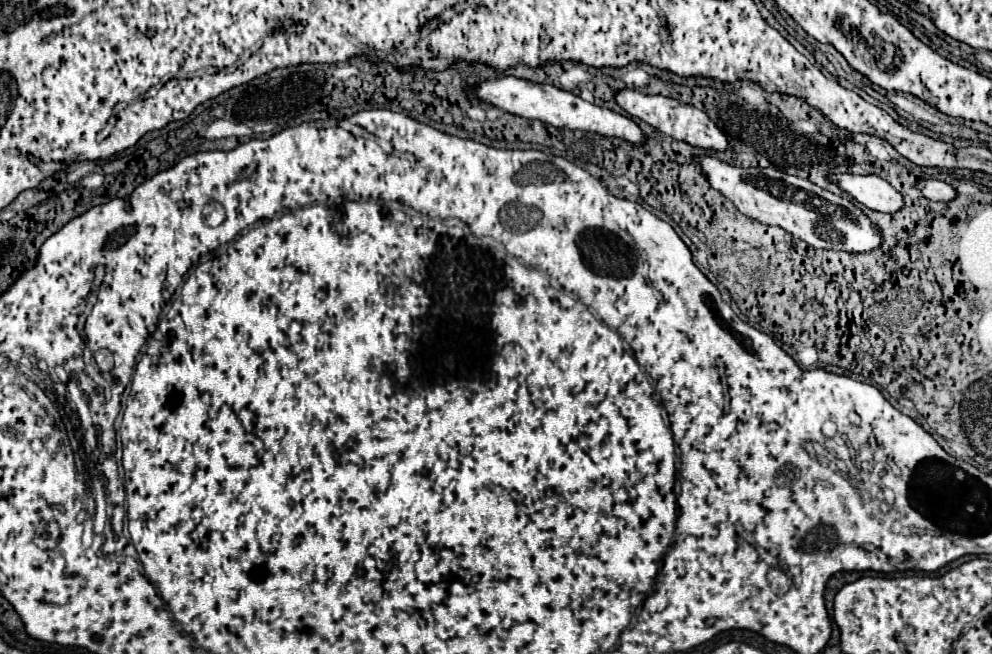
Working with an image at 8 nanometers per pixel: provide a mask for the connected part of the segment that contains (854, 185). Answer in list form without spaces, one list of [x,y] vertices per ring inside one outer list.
[[[838,174],[838,178],[832,178],[832,180],[840,184],[840,188],[846,190],[856,202],[868,206],[870,210],[894,214],[904,208],[902,194],[880,176]]]

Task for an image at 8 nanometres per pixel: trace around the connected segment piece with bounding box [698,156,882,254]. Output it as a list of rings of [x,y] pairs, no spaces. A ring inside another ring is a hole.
[[[698,156],[698,162],[710,180],[712,188],[722,192],[734,206],[752,220],[762,224],[774,224],[790,232],[792,236],[808,242],[814,248],[844,250],[848,254],[872,252],[882,244],[882,232],[870,218],[854,206],[848,198],[836,196],[812,182],[798,176],[784,174],[774,168],[736,168],[720,162],[714,156]]]

